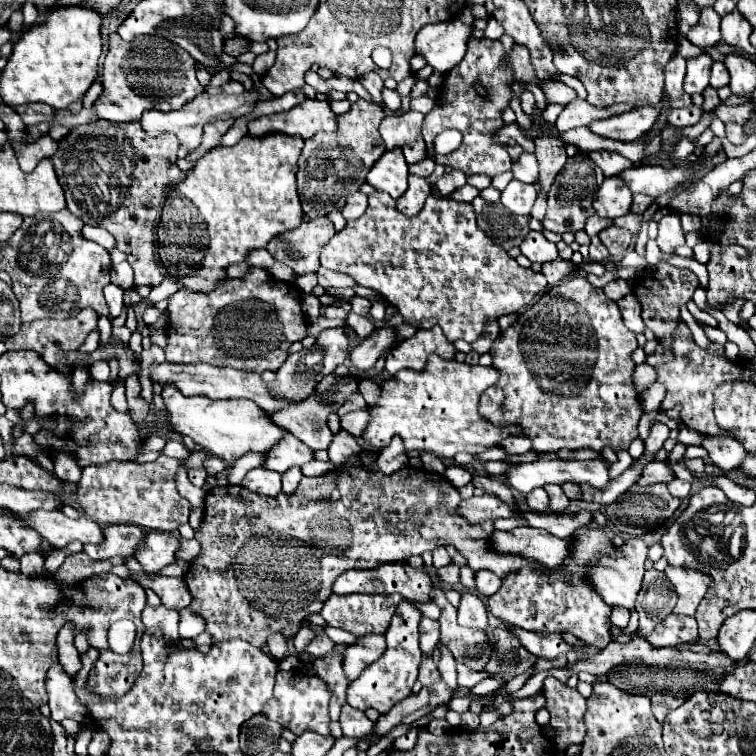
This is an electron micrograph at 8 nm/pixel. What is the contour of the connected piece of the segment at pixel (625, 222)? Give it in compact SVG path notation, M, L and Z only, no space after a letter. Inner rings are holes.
M631 212L631 214L625 214L623 218L615 218L613 224L619 226L619 228L627 228L627 230L631 230L633 234L637 234L639 228L641 228L641 224L643 224L643 216Z

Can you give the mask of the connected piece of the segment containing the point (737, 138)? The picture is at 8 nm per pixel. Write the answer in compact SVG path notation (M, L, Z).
M725 124L725 136L731 144L743 144L745 142L745 134L743 134L741 124Z

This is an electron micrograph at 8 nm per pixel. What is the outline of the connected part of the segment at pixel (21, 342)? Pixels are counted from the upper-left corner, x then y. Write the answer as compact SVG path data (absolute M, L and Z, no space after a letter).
M87 308L87 310L81 310L79 314L75 314L75 316L67 318L67 320L35 320L35 322L27 322L27 324L21 326L19 334L15 334L15 336L11 336L11 338L5 340L5 346L7 346L7 350L9 348L35 350L35 352L39 352L45 358L47 364L51 364L51 366L55 366L59 370L67 370L67 366L61 364L59 354L63 350L75 350L75 348L79 348L85 342L87 334L97 328L98 320L99 314L95 314L95 310Z

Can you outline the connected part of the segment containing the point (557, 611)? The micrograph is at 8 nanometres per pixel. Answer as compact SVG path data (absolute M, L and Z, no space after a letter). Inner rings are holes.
M521 570L519 574L511 574L511 578L503 578L503 586L497 594L489 596L487 606L501 622L523 630L535 630L537 634L571 632L595 648L605 648L611 642L611 608L601 602L599 594L595 594L587 582L575 582L575 578L567 578L563 570Z

